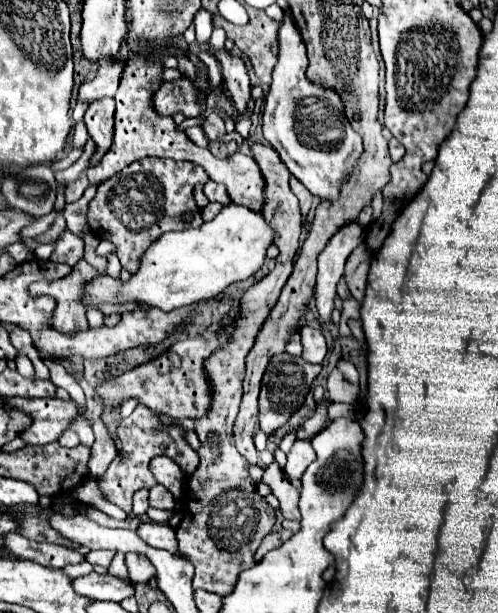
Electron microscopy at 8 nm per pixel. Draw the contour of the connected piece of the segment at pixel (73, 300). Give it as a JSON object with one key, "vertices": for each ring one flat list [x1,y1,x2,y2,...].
{"vertices":[[82,260,78,262,78,266,74,266,74,270,66,278,54,282,46,280,32,282,30,288,34,288,36,294,50,294,52,298,56,298,58,306,52,316,52,326,56,326,56,330,76,332,76,330,86,330,88,326,86,308,82,306,82,286,86,286,90,278,100,278,100,276,102,272,98,272,92,264]]}

